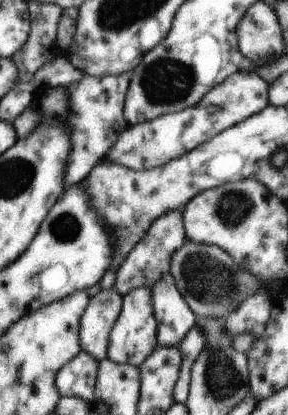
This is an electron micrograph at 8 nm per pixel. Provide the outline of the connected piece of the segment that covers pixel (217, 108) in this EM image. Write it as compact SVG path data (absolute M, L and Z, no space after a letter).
M239 70L212 88L196 105L181 112L161 115L149 122L129 126L117 140L117 150L109 152L107 160L125 164L133 170L163 166L169 160L191 152L199 144L262 111L270 104L268 88L269 83L257 73Z

